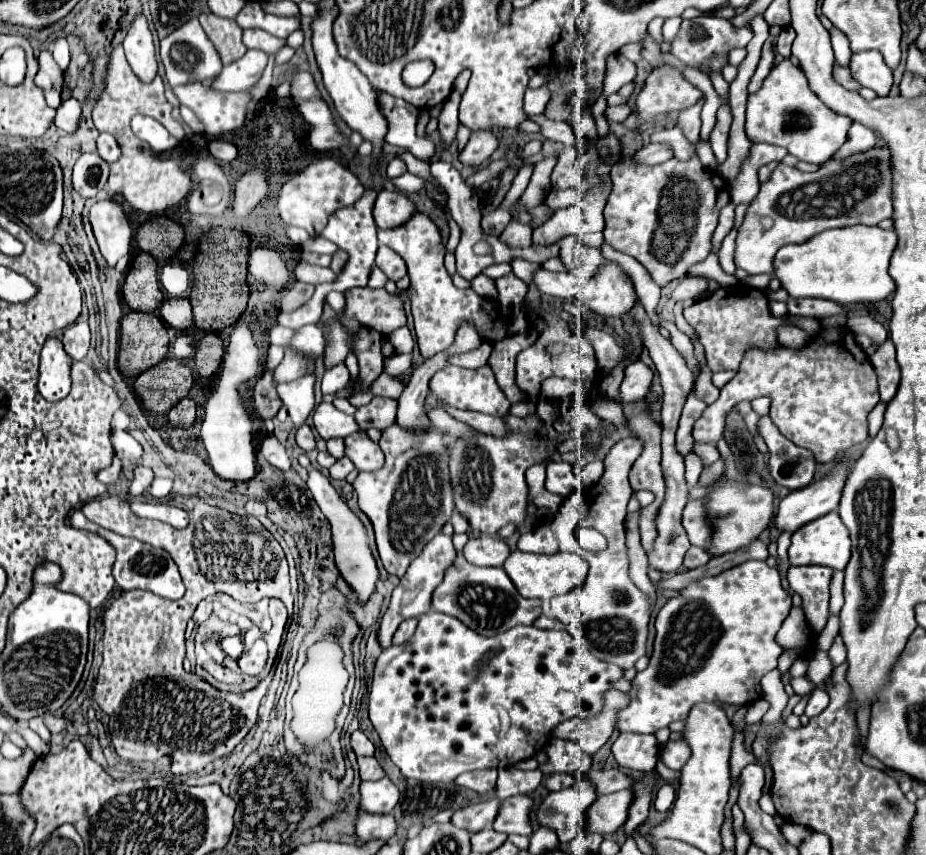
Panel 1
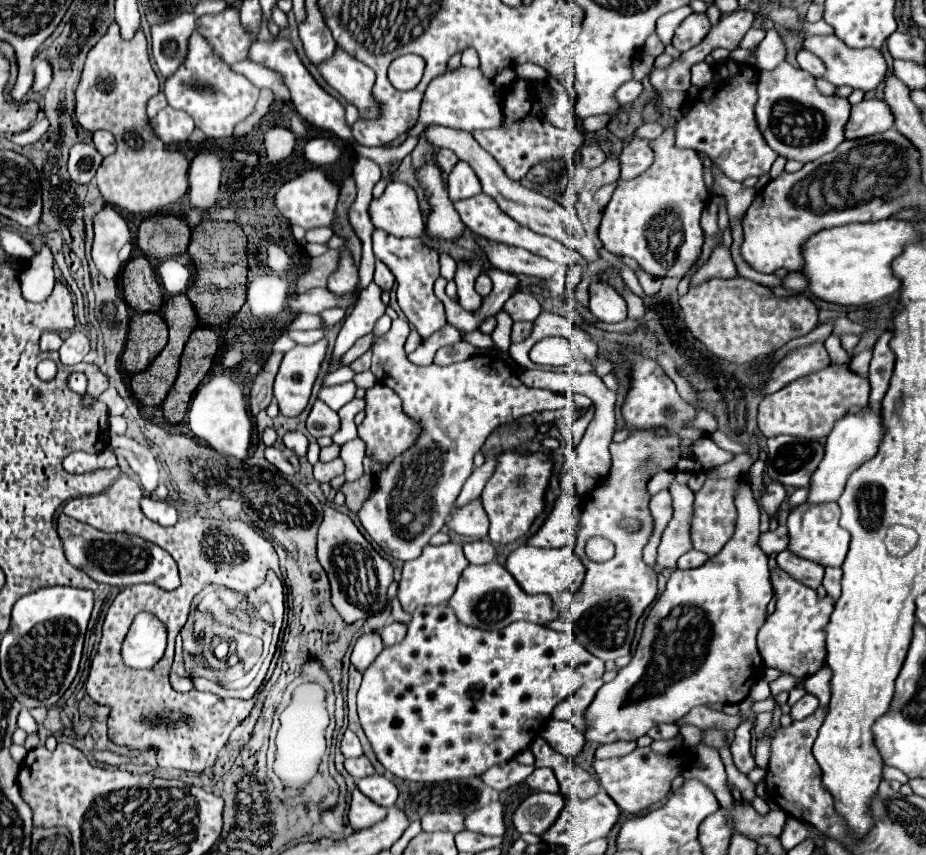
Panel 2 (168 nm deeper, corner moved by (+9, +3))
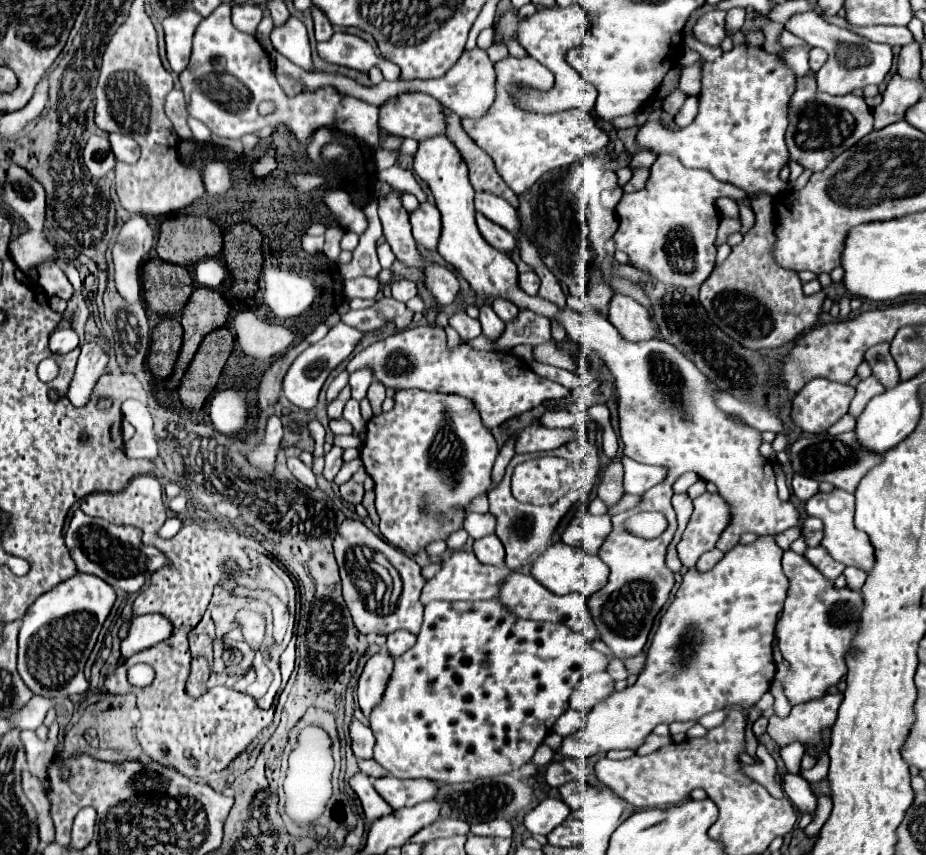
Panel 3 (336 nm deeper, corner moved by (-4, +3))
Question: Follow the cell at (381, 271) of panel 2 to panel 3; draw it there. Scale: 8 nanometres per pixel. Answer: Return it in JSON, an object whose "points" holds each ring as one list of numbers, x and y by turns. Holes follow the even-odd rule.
{"points":[[396,280,392,282,392,298,396,298,398,302,408,302,410,298,416,296,416,284,410,280]]}

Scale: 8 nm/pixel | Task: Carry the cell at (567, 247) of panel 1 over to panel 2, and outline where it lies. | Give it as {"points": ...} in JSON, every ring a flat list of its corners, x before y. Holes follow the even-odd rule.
{"points":[[579,263,568,267,565,285,570,293,573,293,577,288,577,284,581,282,583,271,583,265]]}

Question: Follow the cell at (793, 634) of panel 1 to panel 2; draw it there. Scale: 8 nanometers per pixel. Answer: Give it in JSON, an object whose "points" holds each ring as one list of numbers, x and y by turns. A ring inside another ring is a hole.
{"points":[[779,566,771,570,771,586,775,594,775,612,765,620,757,634,759,652,767,666,777,668,783,674,791,674,799,680,809,678,825,666,827,650,823,628,835,610,835,600,831,600,831,596,819,598,815,590,799,584,795,578,787,576,787,572,781,572]]}

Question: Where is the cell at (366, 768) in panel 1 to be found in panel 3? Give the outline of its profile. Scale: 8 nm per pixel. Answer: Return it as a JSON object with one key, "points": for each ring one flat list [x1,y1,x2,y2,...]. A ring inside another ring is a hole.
{"points":[[358,760,358,766,360,766,360,770,362,770,368,778,372,778,372,780,382,778,382,776,388,774,388,770,384,770,380,764,376,764,376,760]]}

